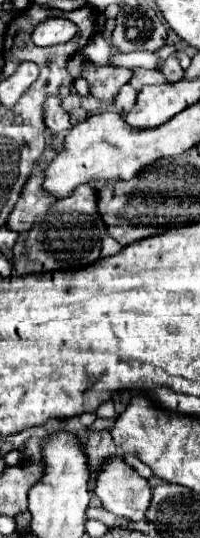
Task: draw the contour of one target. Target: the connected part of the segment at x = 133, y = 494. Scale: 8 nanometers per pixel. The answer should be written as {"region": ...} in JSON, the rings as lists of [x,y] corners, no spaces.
{"region":[[[113,457],[113,461],[105,463],[105,469],[101,469],[97,477],[95,495],[107,511],[129,521],[141,521],[151,503],[147,479],[137,475],[121,457]]]}

